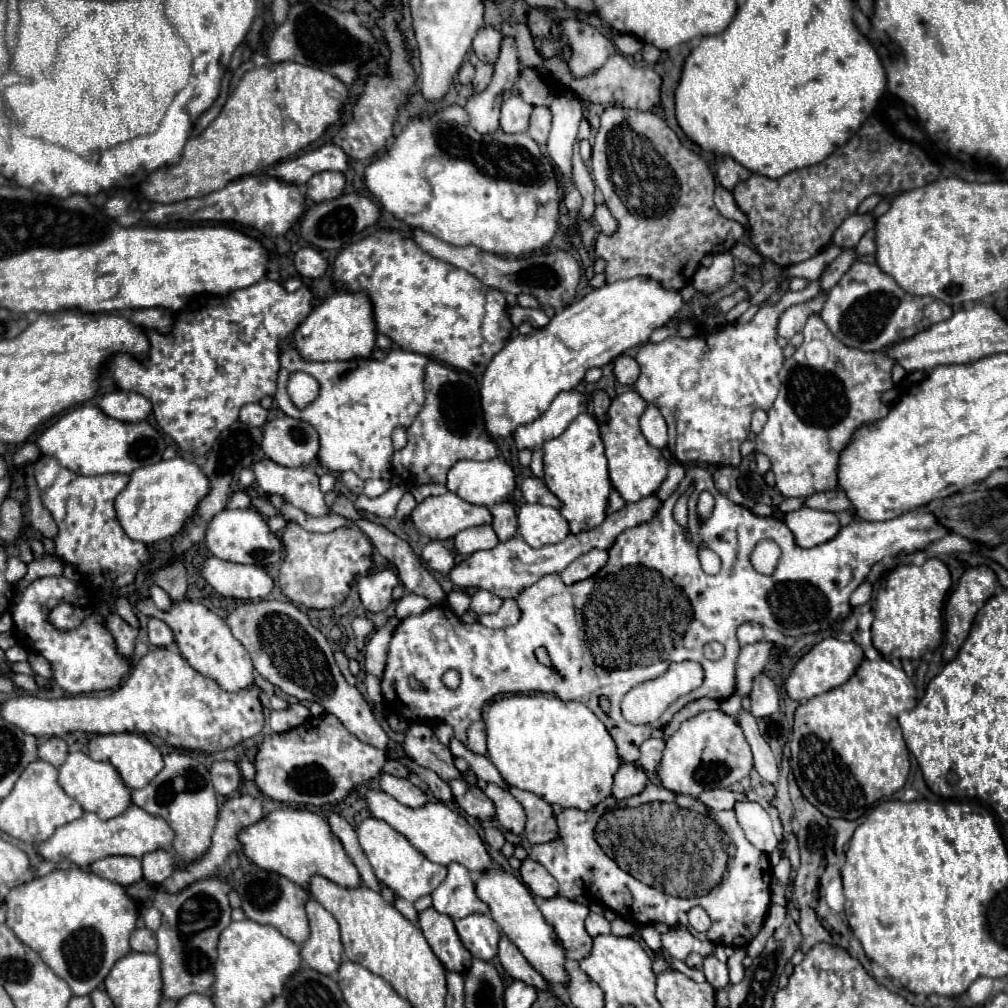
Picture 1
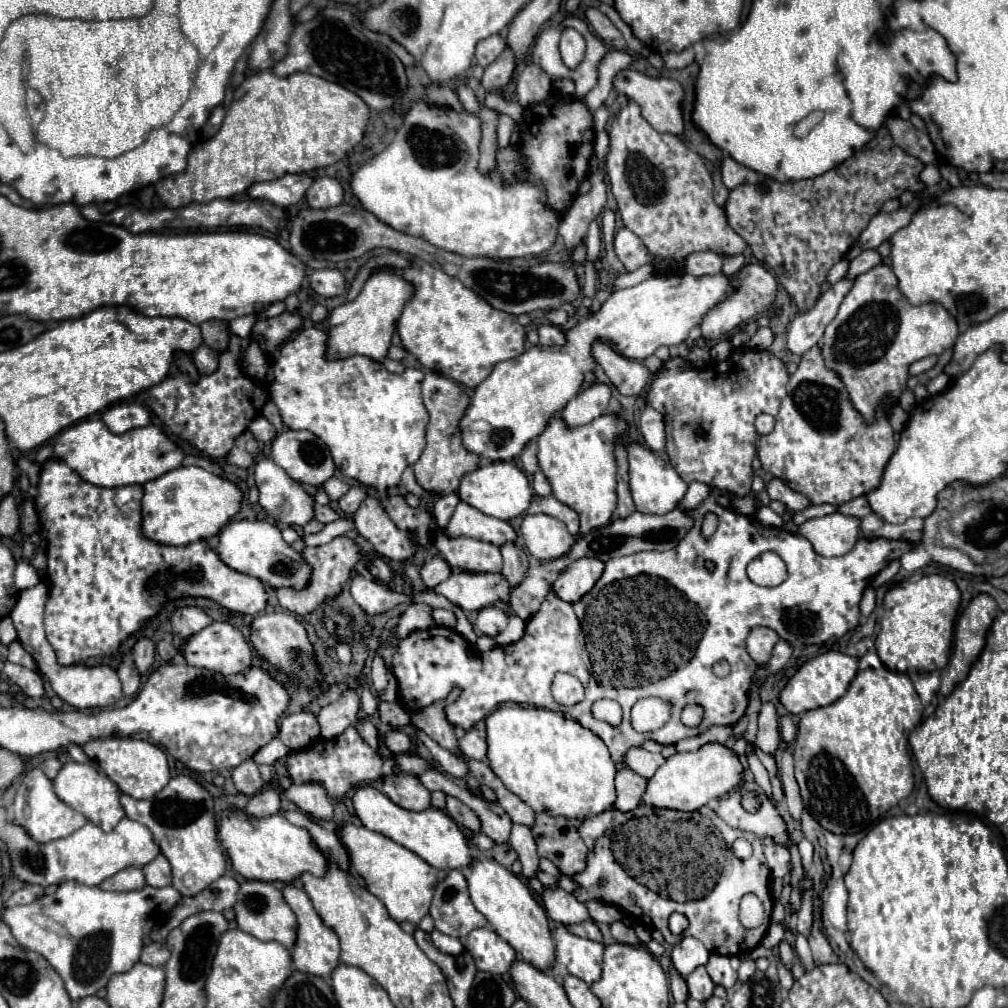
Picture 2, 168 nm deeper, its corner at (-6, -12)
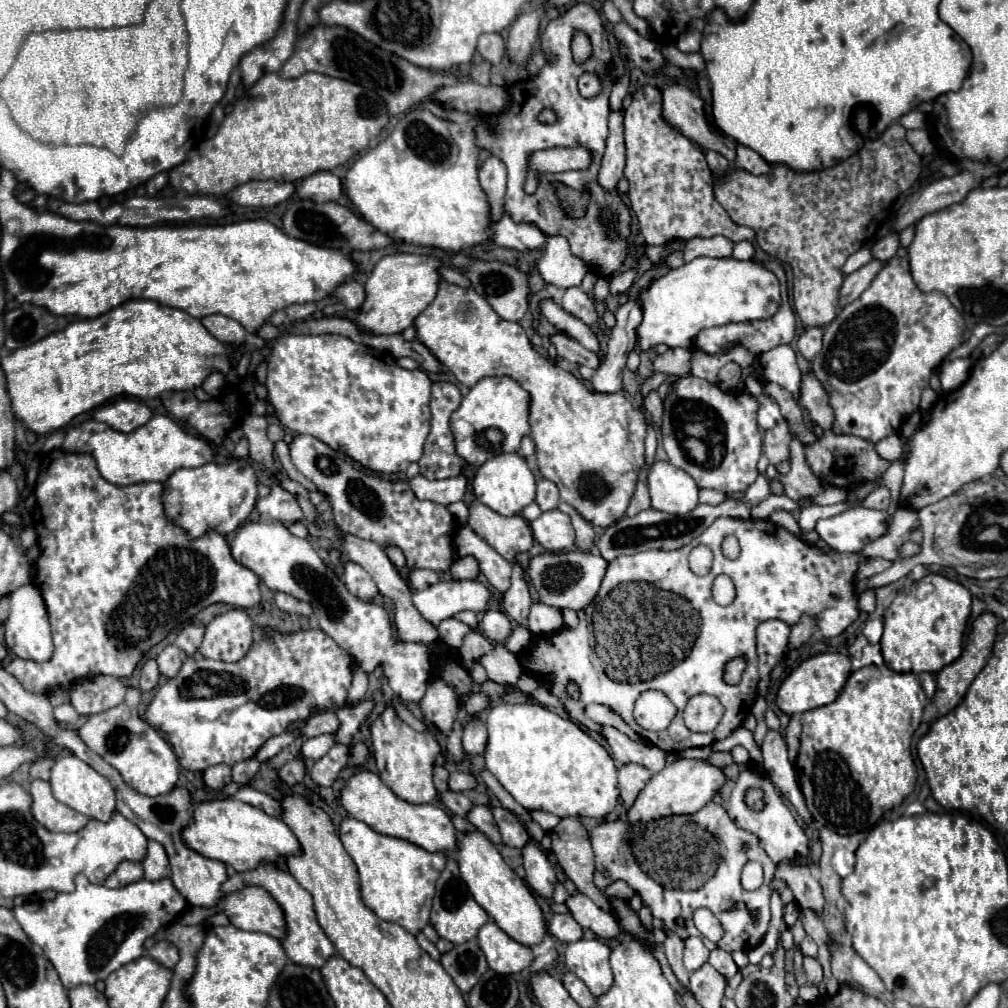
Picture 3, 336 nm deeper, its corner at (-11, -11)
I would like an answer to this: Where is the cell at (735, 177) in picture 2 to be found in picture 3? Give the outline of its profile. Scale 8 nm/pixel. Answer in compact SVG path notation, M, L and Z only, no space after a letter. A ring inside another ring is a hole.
M738 144L736 152L738 152L738 156L736 156L736 162L734 162L734 164L736 164L738 168L744 168L744 170L756 174L756 176L758 176L758 174L766 174L766 172L770 170L770 164L768 164L758 152L754 152L752 148Z

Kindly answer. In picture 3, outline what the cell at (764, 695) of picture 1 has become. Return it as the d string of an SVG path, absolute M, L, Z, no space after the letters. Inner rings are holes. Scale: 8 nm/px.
M768 730L762 744L762 756L764 756L764 772L770 778L770 782L780 790L780 794L786 800L790 800L790 804L796 808L802 820L806 824L812 824L812 814L806 808L804 794L800 792L794 766L790 764L786 754L786 742L780 732Z

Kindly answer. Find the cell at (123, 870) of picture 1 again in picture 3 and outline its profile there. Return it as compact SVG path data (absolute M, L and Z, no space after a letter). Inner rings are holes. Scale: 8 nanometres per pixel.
M124 860L118 864L118 868L106 878L106 886L108 888L120 888L124 884L132 884L136 880L144 878L144 870L140 862L132 862L132 860Z

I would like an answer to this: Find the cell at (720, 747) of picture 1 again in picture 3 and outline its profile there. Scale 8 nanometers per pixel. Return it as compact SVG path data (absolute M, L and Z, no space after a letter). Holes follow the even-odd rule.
M680 758L674 764L666 764L664 770L652 776L652 780L638 794L636 802L628 808L626 818L630 824L634 824L634 822L660 820L674 814L694 814L714 798L714 794L722 788L722 784L724 784L724 774L720 768L710 766L706 760Z

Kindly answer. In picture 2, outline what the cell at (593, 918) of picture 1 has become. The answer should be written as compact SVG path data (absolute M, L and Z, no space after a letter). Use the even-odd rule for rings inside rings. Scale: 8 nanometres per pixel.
M587 919L583 923L577 923L577 925L571 925L569 929L571 929L571 933L575 933L579 937L585 937L585 939L591 939L591 941L597 941L597 943L603 943L603 935L601 935L597 923L591 921L591 919Z

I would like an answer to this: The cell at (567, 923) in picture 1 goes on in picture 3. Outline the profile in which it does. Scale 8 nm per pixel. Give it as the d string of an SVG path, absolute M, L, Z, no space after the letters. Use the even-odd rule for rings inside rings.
M578 940L566 946L564 962L570 972L574 972L592 992L594 998L600 998L612 986L612 970L610 970L610 948L598 940Z

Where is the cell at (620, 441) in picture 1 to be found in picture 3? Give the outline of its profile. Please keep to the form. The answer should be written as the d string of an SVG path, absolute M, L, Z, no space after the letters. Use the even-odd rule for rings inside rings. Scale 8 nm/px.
M656 460L648 474L652 508L666 514L688 514L698 506L698 486L684 470Z

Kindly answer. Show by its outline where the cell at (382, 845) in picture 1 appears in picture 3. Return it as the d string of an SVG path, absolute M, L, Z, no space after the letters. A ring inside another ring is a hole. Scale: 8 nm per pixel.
M344 818L340 822L340 840L346 852L352 856L358 876L360 876L360 894L364 904L382 920L396 922L406 928L410 934L424 930L430 918L432 892L436 880L446 864L444 852L428 852L412 842L384 836L374 832L370 826L356 818Z

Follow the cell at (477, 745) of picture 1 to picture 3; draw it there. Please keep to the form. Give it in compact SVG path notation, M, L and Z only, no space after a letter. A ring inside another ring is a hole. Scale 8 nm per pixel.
M472 718L466 726L464 726L464 734L462 734L462 746L468 754L482 754L486 748L486 726L480 718Z

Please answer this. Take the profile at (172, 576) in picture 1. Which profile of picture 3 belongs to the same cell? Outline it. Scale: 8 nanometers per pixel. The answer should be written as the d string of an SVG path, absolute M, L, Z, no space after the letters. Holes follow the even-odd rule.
M188 624L178 632L176 638L176 646L186 654L186 656L194 656L196 650L200 648L204 636L204 626L196 626L196 624Z

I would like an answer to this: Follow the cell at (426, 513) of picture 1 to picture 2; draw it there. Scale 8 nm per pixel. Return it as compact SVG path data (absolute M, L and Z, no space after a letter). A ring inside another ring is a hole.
M459 503L449 525L445 527L447 537L475 537L493 545L515 541L515 531L507 521L489 517L467 503Z

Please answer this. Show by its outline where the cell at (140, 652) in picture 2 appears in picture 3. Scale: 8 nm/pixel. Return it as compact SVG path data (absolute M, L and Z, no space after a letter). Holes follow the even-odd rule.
M148 660L140 670L140 690L150 692L150 690L154 690L158 686L158 682L160 682L160 674L158 674L156 662Z

